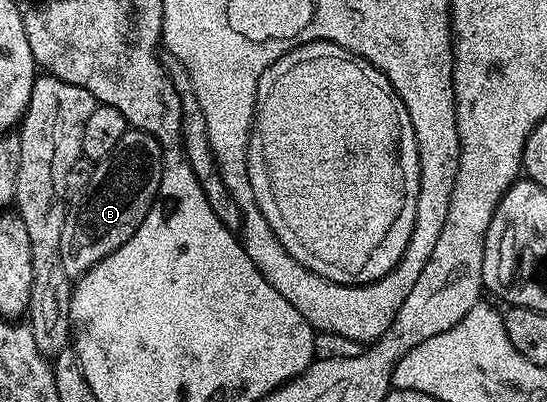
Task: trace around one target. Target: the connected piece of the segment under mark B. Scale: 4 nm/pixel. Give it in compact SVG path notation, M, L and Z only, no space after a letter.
M128 128L114 151L94 163L92 176L77 195L78 203L73 203L64 220L64 232L60 232L60 260L67 279L81 278L140 228L140 220L144 220L158 195L163 157L163 143L148 132Z

